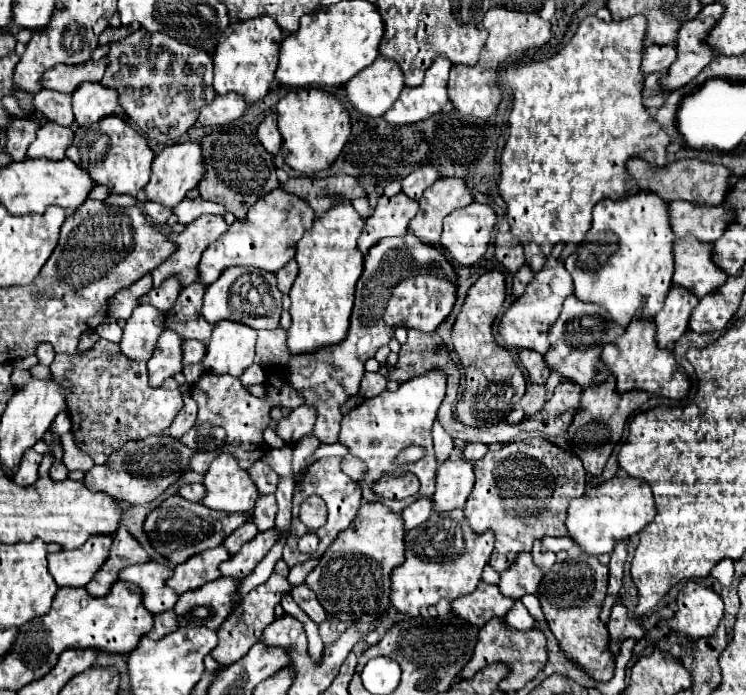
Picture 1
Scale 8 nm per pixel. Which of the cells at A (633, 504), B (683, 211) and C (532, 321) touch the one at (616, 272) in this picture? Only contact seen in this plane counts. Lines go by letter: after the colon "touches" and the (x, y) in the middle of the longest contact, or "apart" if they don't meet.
A: apart
B: touches (669, 222)
C: touches (569, 277)

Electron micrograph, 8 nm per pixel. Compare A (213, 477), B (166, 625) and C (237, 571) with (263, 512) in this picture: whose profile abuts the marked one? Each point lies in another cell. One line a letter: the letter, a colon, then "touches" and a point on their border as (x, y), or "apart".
A: touches (255, 502)
B: apart
C: touches (266, 529)

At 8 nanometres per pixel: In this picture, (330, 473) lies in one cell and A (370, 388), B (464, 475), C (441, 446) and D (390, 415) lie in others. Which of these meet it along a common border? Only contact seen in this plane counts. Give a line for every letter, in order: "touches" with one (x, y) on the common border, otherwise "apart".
A: apart
B: apart
C: apart
D: touches (361, 491)

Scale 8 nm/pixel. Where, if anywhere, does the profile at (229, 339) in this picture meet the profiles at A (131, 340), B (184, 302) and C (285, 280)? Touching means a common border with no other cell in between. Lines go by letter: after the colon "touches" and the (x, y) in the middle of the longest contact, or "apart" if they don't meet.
A: apart
B: touches (211, 335)
C: apart

